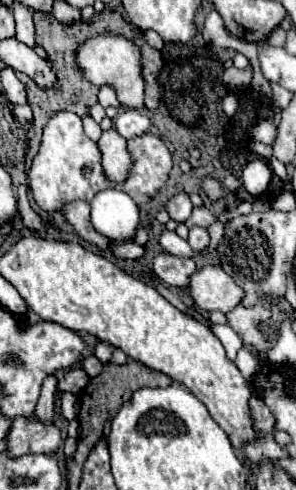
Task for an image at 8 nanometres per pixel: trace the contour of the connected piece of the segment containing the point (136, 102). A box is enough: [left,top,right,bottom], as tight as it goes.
[75,33,145,109]

